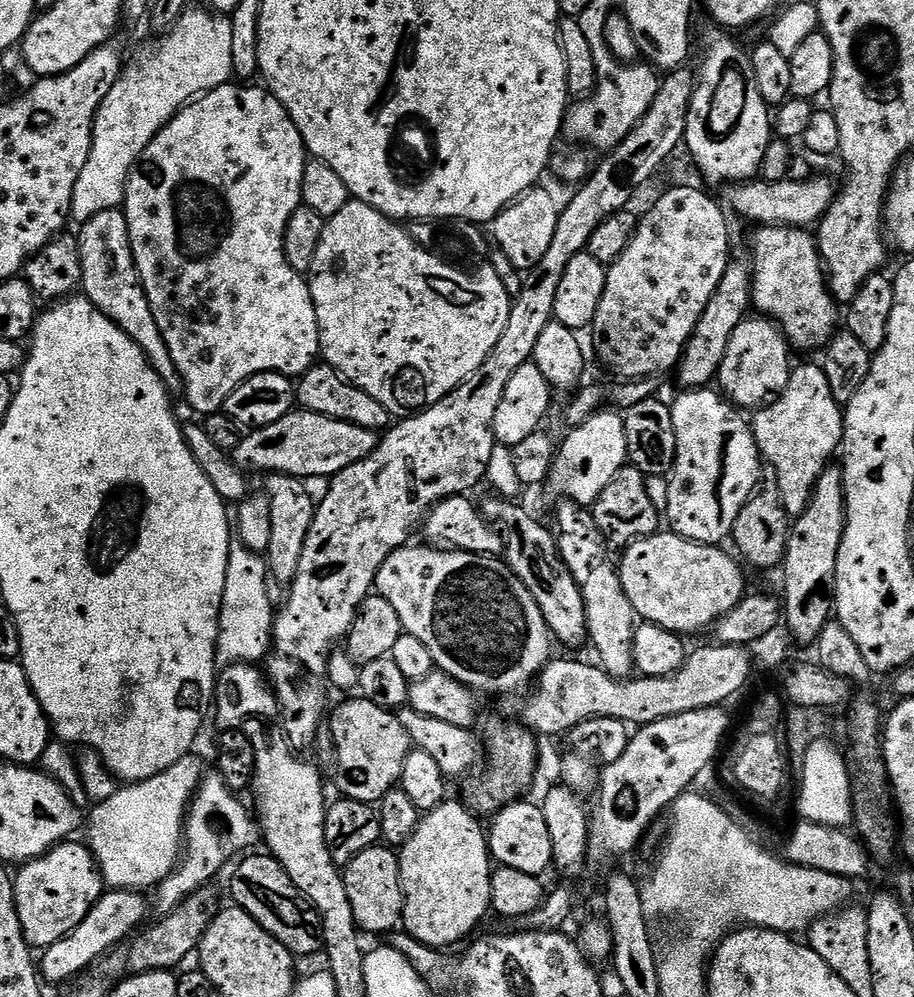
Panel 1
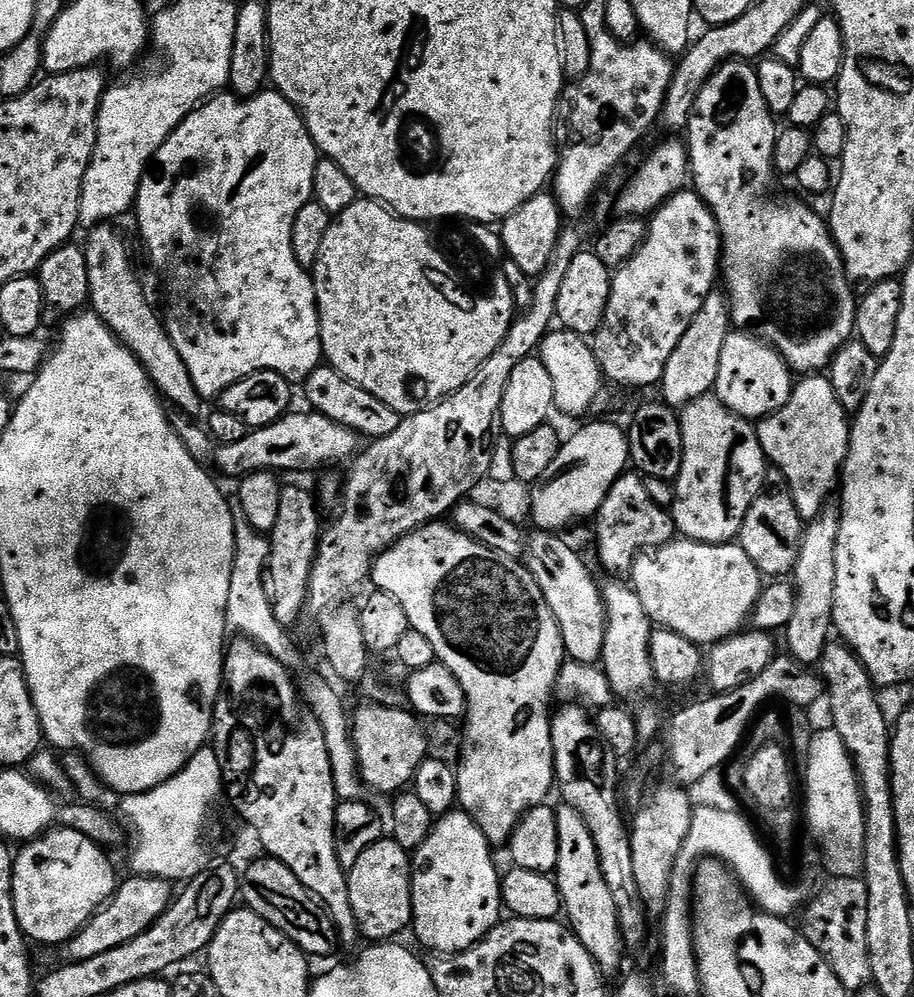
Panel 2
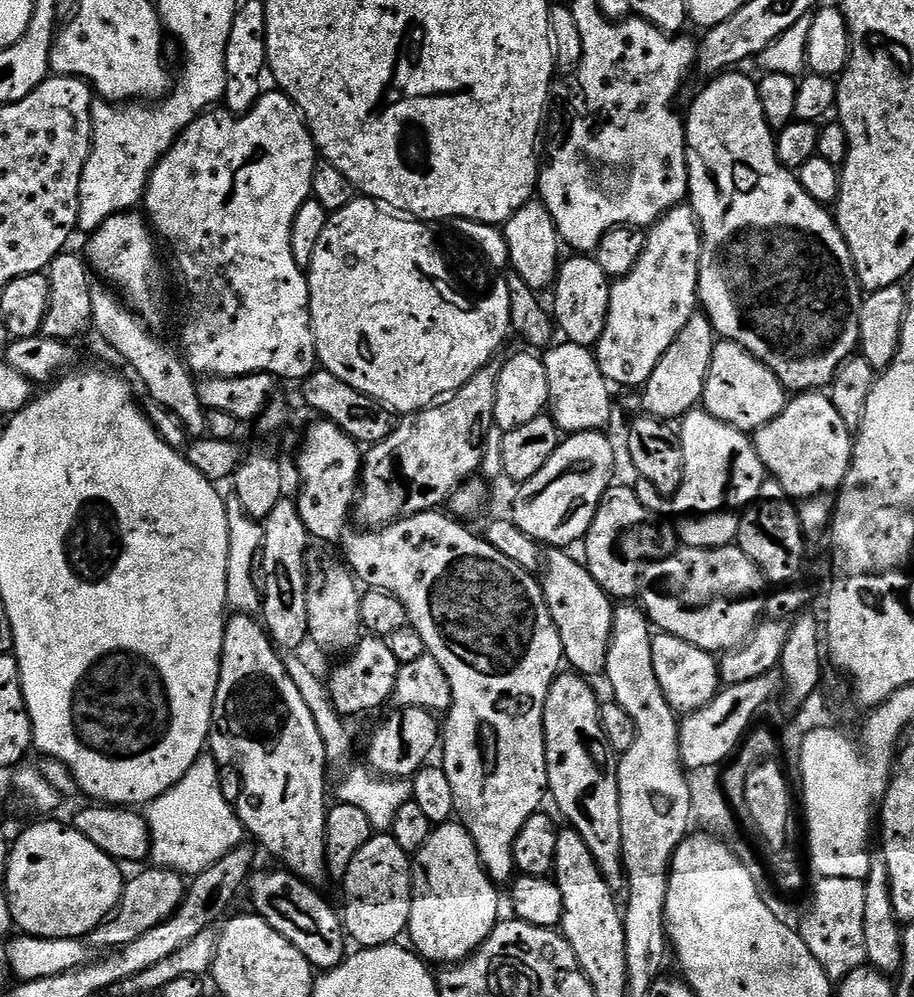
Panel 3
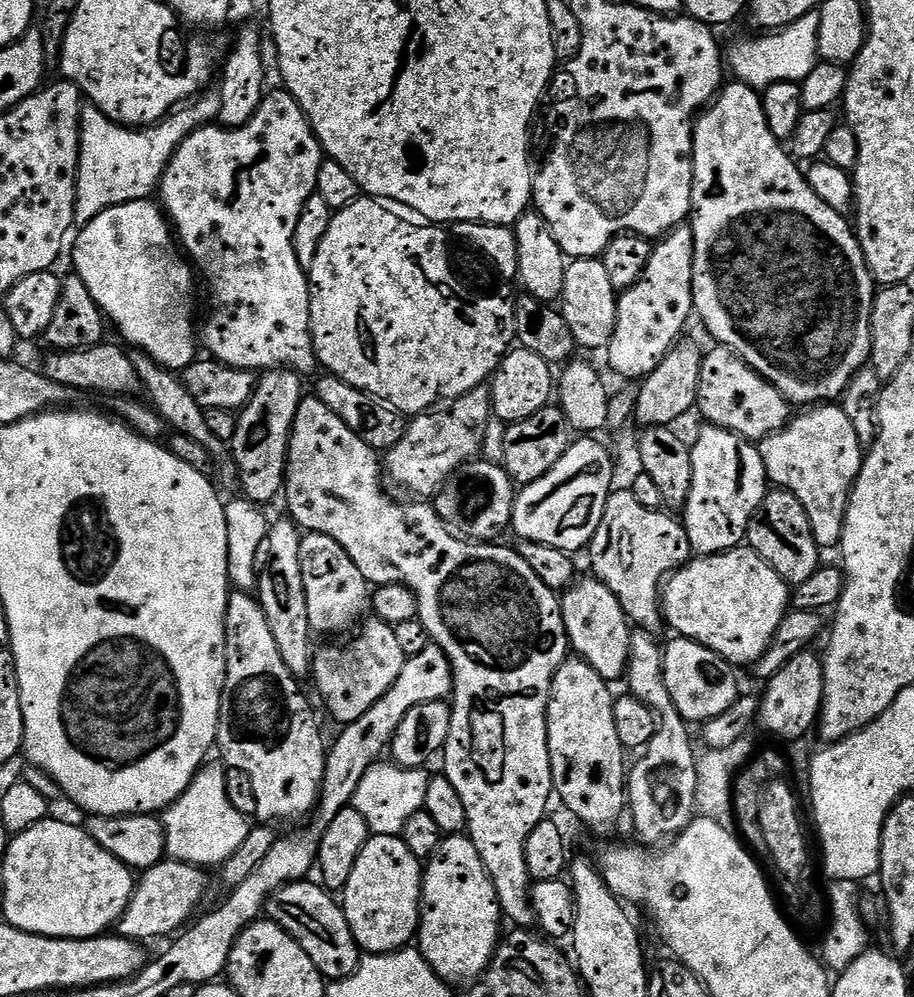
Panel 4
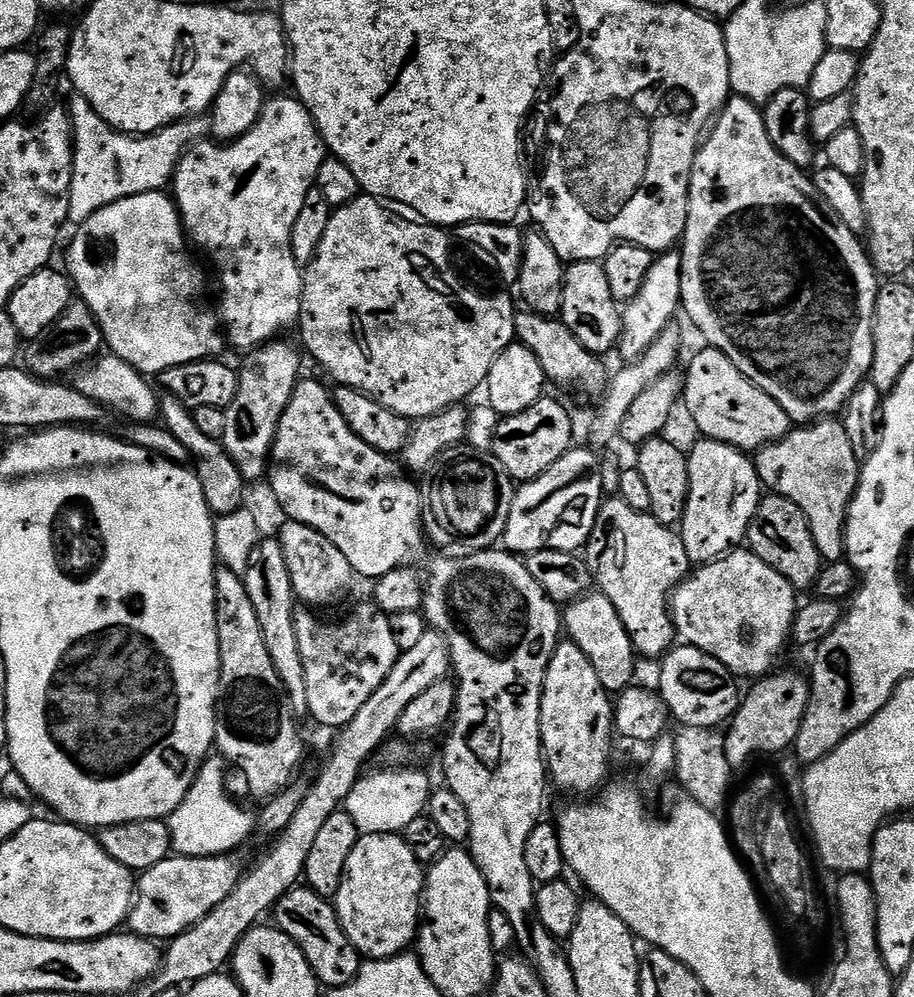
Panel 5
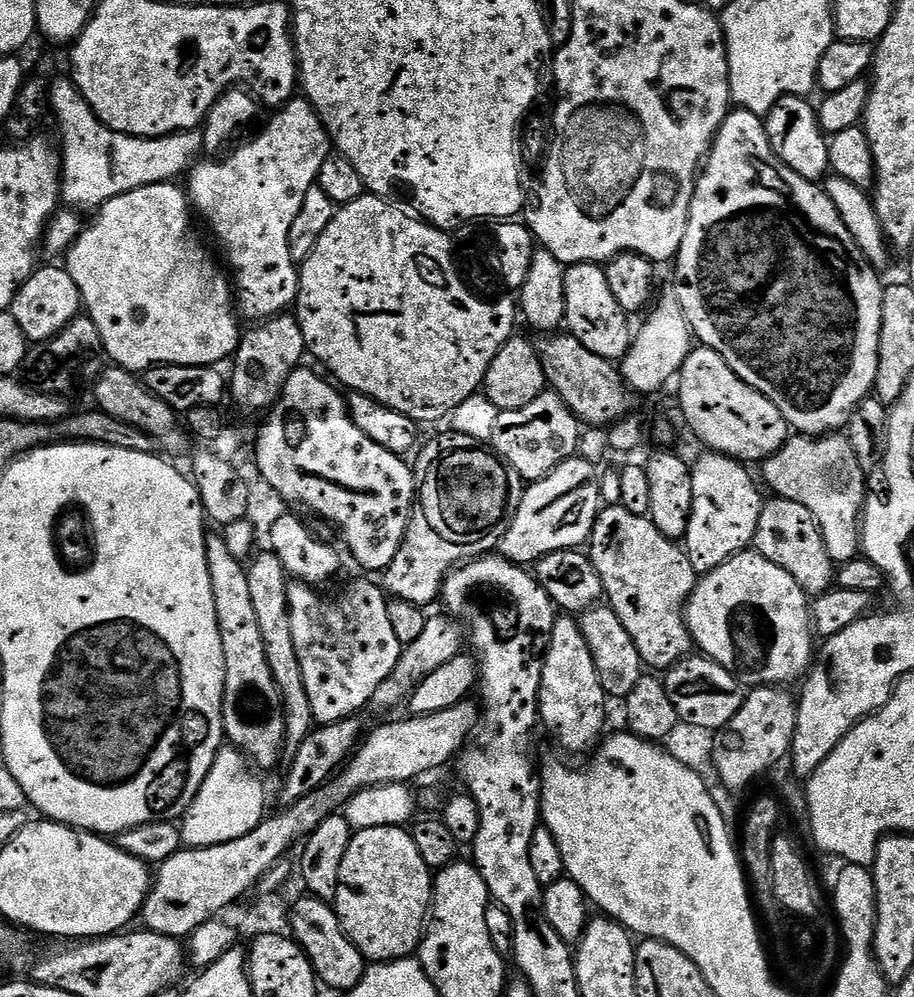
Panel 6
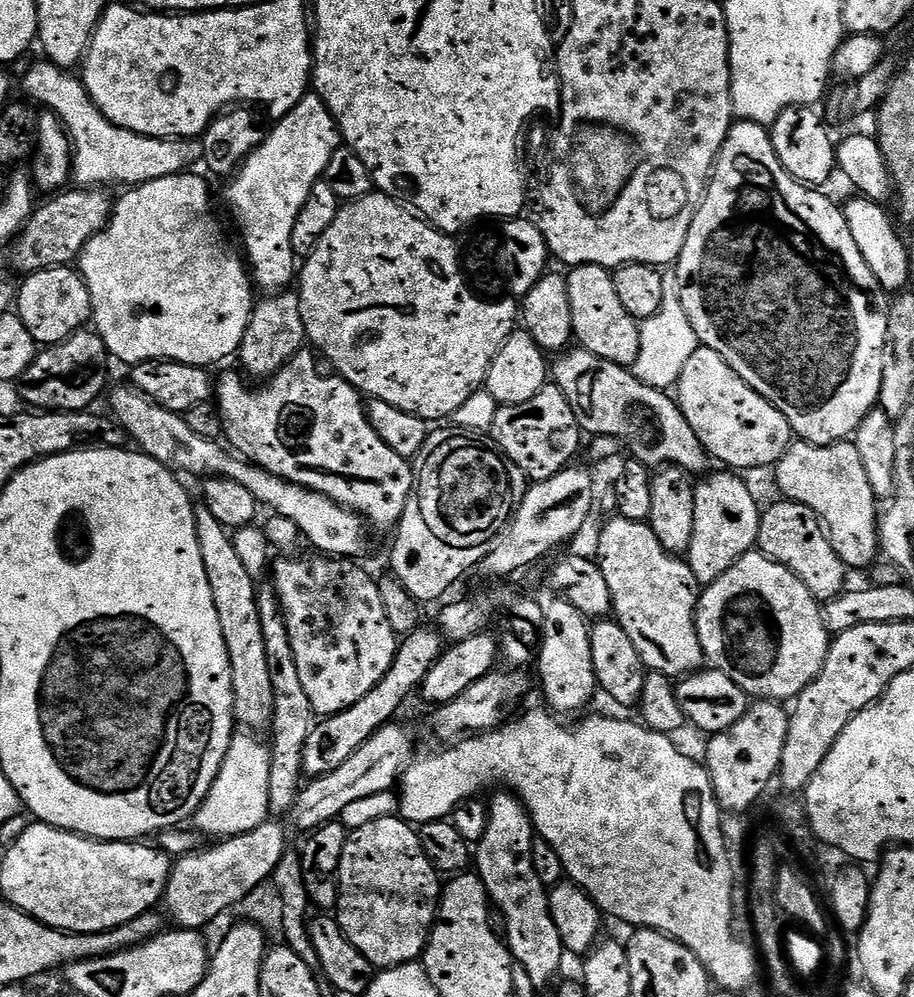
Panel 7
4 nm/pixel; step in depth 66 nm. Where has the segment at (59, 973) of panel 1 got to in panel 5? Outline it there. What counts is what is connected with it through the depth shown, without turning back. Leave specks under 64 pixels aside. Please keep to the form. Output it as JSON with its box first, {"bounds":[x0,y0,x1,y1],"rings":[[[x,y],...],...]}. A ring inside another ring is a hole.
{"bounds":[130,854,242,942],"rings":[[[232,854],[223,856],[181,856],[169,855],[168,859],[158,862],[150,870],[142,873],[138,880],[138,887],[134,892],[134,903],[130,913],[130,928],[135,935],[147,936],[153,942],[171,941],[173,936],[181,936],[186,929],[192,928],[210,910],[214,910],[234,891],[242,875],[242,868]]]}

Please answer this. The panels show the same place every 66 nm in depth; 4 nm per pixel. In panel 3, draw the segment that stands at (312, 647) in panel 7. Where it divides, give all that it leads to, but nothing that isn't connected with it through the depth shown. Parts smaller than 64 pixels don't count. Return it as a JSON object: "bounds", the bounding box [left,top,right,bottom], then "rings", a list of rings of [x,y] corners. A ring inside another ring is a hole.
{"bounds":[326,635,401,718],"rings":[[[365,635],[351,653],[345,664],[340,664],[332,672],[332,677],[327,677],[326,683],[329,694],[337,711],[344,718],[360,716],[363,712],[372,712],[384,703],[393,699],[396,679],[399,677],[401,662],[394,654],[391,643],[387,639]]]}

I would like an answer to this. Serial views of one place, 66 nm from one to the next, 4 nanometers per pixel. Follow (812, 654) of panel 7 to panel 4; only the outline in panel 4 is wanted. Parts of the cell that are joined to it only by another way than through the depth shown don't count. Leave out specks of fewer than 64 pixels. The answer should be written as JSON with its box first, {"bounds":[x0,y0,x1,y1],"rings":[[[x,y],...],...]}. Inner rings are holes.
{"bounds":[662,546,790,666],"rings":[[[747,546],[719,552],[716,556],[701,556],[688,561],[684,567],[671,573],[662,588],[662,616],[685,640],[697,640],[702,646],[714,650],[733,666],[755,665],[768,652],[778,626],[790,611],[790,585]]]}

